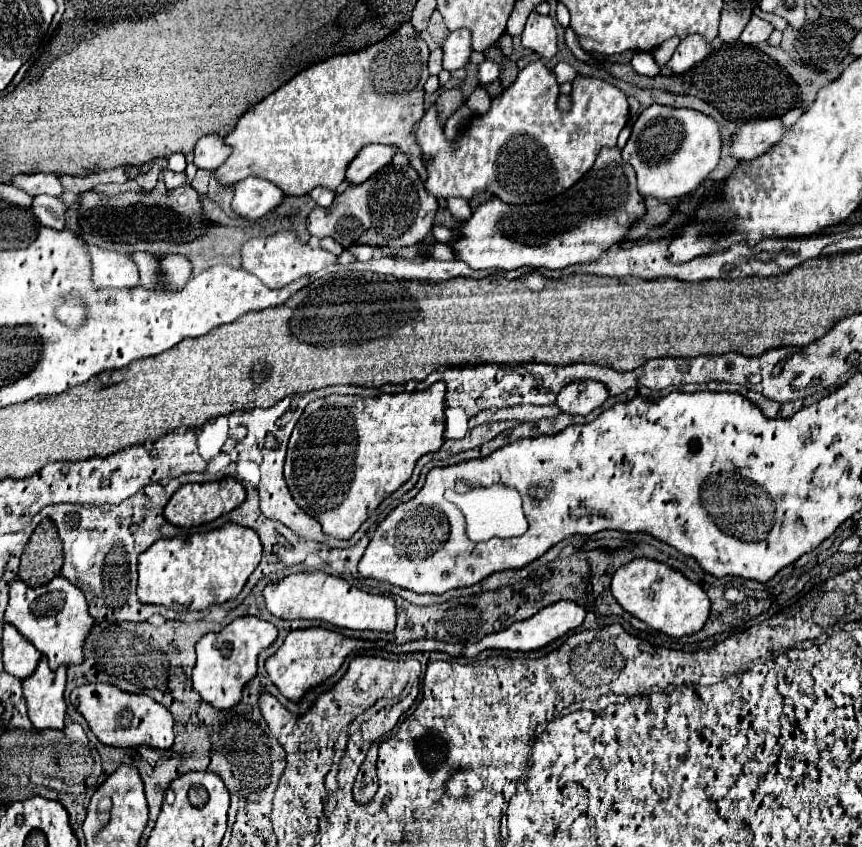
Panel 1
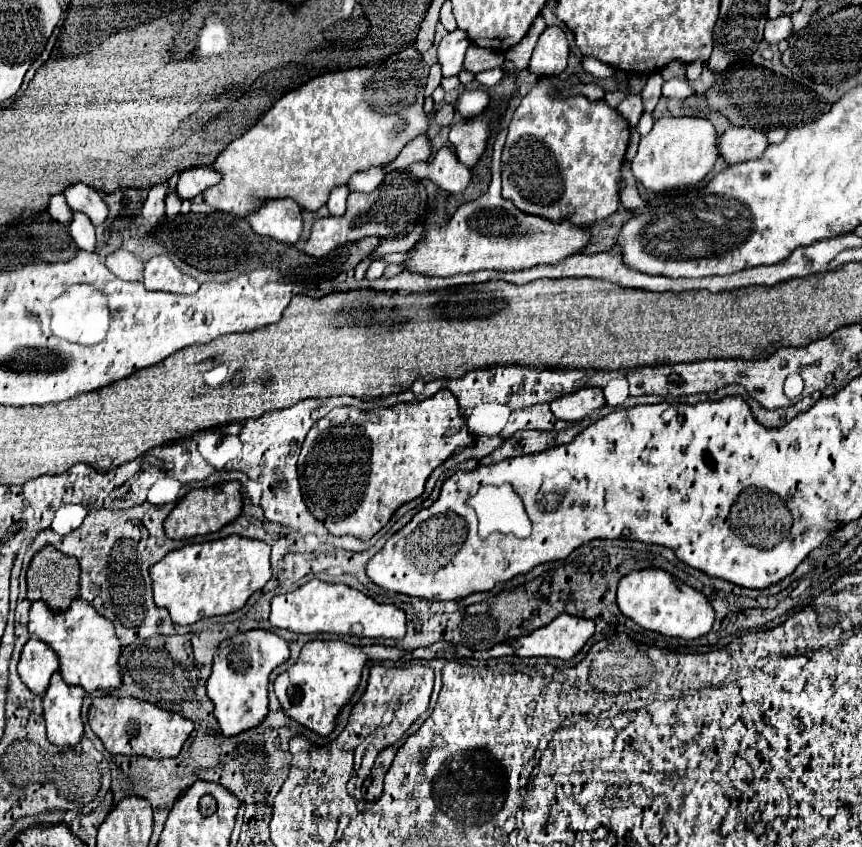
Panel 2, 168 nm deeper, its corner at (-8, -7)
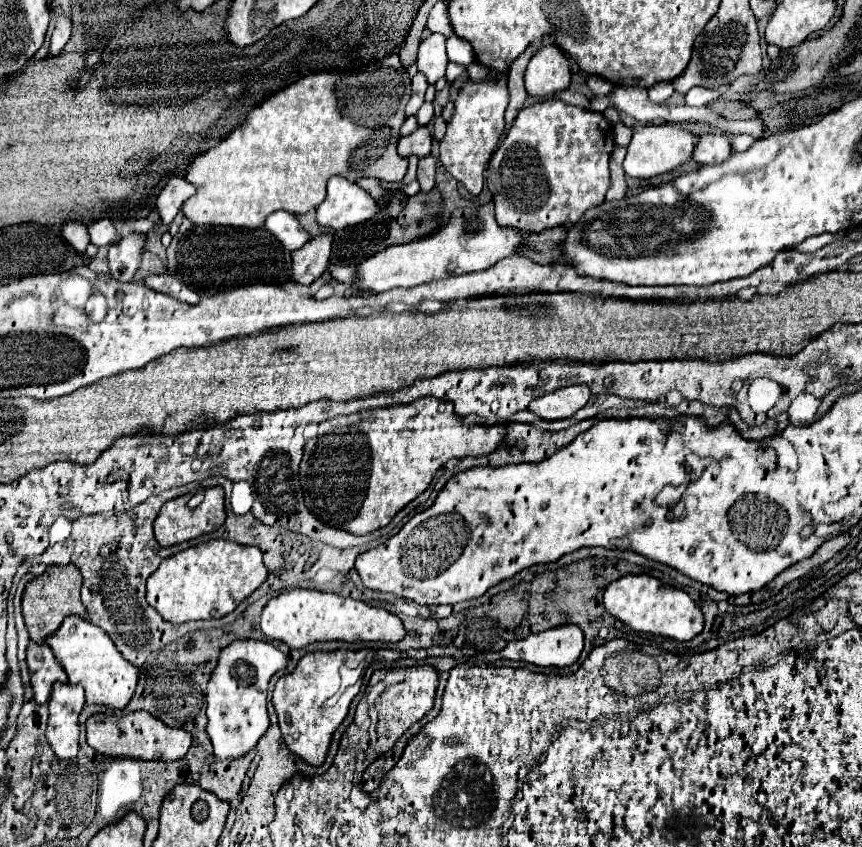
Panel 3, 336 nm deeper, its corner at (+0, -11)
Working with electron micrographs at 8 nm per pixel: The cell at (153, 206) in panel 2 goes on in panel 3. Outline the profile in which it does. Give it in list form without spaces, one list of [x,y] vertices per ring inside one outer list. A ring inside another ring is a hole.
[[[127,234],[121,238],[117,246],[109,248],[107,262],[109,262],[109,272],[115,280],[119,282],[129,282],[133,280],[139,262],[141,262],[141,252],[145,250],[147,238],[143,234]]]

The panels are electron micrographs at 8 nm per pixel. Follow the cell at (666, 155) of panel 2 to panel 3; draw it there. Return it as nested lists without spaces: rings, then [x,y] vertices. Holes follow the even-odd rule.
[[[671,124],[641,126],[641,128],[635,130],[633,140],[627,146],[627,156],[625,156],[623,168],[633,178],[651,178],[651,176],[669,172],[669,170],[681,166],[683,162],[691,160],[695,142],[697,142],[697,136],[693,136],[691,132],[681,130],[677,126],[671,126]]]

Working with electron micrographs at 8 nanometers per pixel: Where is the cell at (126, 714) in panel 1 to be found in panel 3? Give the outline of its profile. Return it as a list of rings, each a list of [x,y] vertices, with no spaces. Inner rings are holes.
[[[129,712],[129,714],[95,714],[87,720],[87,744],[103,756],[127,756],[139,760],[161,760],[173,762],[187,754],[191,746],[191,734],[179,728],[163,724],[149,712]]]

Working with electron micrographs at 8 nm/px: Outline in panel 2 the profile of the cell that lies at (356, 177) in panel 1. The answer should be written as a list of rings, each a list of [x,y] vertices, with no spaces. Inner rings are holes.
[[[415,138],[413,142],[409,142],[409,144],[401,150],[401,154],[399,154],[393,162],[381,166],[381,170],[383,170],[385,174],[391,172],[391,170],[405,170],[405,168],[409,168],[409,166],[415,164],[415,162],[427,160],[429,154],[431,154],[431,142],[429,142],[429,138]]]

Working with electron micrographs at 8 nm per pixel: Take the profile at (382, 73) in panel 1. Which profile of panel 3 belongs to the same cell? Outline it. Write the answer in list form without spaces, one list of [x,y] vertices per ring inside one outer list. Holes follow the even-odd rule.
[[[397,54],[381,58],[373,70],[365,72],[315,72],[287,88],[275,92],[261,106],[253,108],[245,122],[233,130],[223,142],[199,154],[185,180],[191,182],[197,192],[183,204],[183,214],[193,224],[211,226],[235,226],[235,228],[261,228],[265,218],[275,210],[287,210],[291,214],[305,214],[317,208],[325,198],[325,184],[331,176],[343,176],[349,182],[375,176],[385,182],[401,182],[403,176],[393,176],[403,166],[403,158],[397,154],[399,128],[405,122],[405,102],[409,100],[409,74],[401,66]]]

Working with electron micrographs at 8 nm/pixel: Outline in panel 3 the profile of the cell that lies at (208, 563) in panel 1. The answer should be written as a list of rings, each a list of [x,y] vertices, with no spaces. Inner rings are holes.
[[[209,540],[161,562],[147,578],[147,602],[163,620],[181,624],[189,620],[223,618],[231,614],[251,592],[267,580],[267,568],[257,546],[241,546],[229,540]]]

